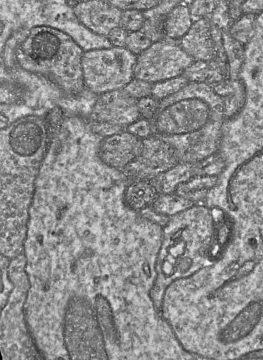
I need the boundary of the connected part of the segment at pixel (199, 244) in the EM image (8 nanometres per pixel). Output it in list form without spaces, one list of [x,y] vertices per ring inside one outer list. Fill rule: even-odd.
[[[196,203],[194,206],[170,217],[167,225],[163,227],[162,244],[156,262],[157,277],[150,291],[150,297],[159,312],[162,307],[165,290],[174,280],[191,276],[215,257],[218,257],[222,246],[226,243],[226,238],[224,238],[225,225],[224,222],[221,222],[221,215],[219,213],[213,212],[212,209],[209,209],[202,203]],[[178,240],[185,243],[185,249],[180,258],[190,258],[191,266],[184,272],[177,271],[177,273],[174,272],[171,275],[166,275],[163,272],[162,266],[164,261],[167,261],[169,248]],[[210,251],[212,251],[214,256],[211,256]]]

